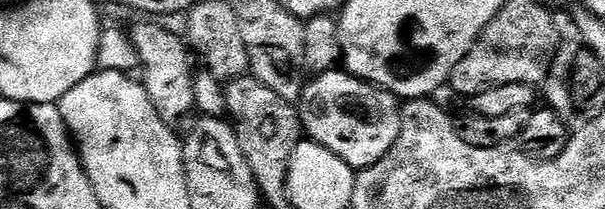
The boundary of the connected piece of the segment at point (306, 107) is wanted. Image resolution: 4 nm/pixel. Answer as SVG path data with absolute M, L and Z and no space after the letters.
M344 70L314 75L304 85L299 111L304 135L343 158L343 162L355 170L379 162L379 158L395 146L395 138L399 138L401 104L398 97Z

